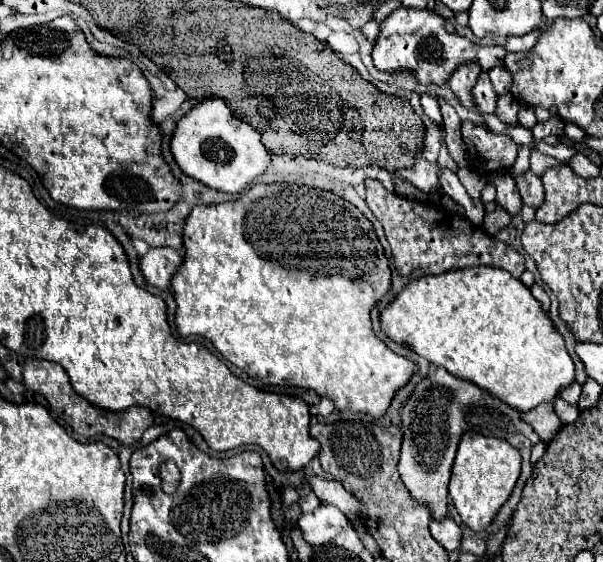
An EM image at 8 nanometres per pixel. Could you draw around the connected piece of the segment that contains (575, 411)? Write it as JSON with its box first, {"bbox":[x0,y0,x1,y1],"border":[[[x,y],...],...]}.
{"bbox":[553,398,581,424],"border":[[[557,398],[555,404],[553,404],[553,408],[555,408],[555,414],[559,416],[559,420],[561,420],[563,424],[571,424],[571,422],[575,422],[575,420],[579,418],[579,414],[581,414],[577,406],[567,404],[563,398]]]}

